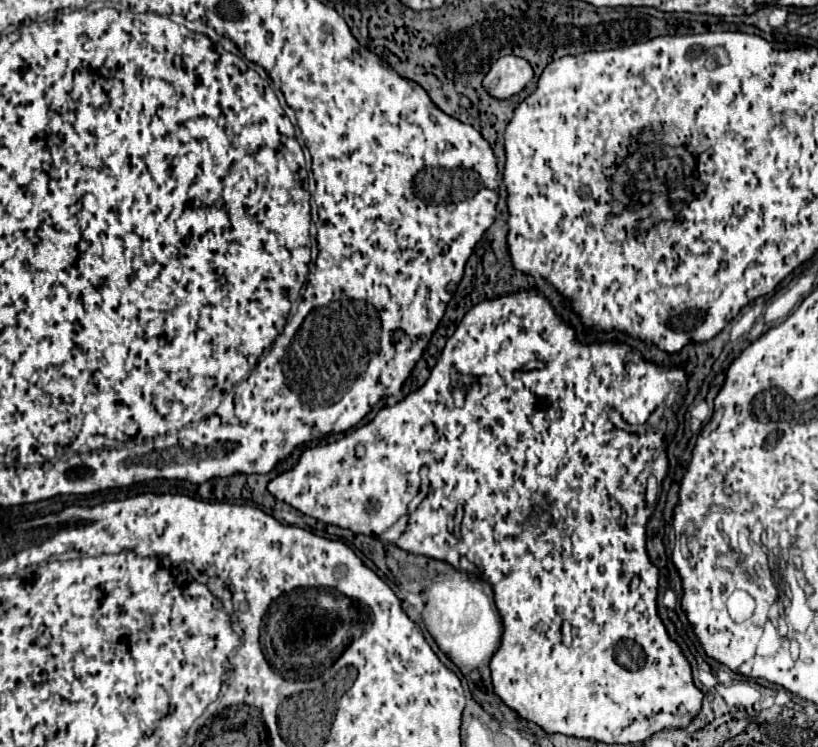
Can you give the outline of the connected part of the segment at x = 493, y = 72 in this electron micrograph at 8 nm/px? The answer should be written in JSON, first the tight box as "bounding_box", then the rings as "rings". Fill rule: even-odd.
{"bounding_box":[483,56,533,100],"rings":[[[503,56],[491,64],[483,78],[483,88],[497,100],[511,98],[521,92],[525,84],[533,78],[533,70],[527,60],[517,56]]]}

